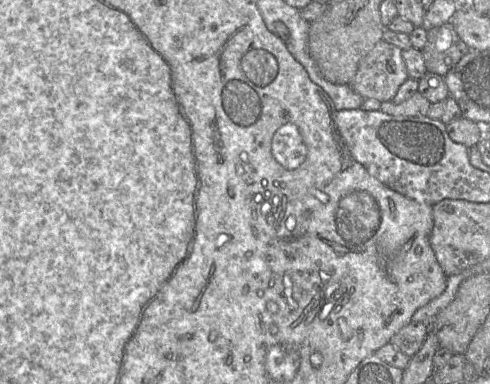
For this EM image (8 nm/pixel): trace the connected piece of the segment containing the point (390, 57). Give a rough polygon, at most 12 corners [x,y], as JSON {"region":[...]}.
{"region":[[380,40],[350,85],[364,99],[392,100],[409,78],[403,50]]}

